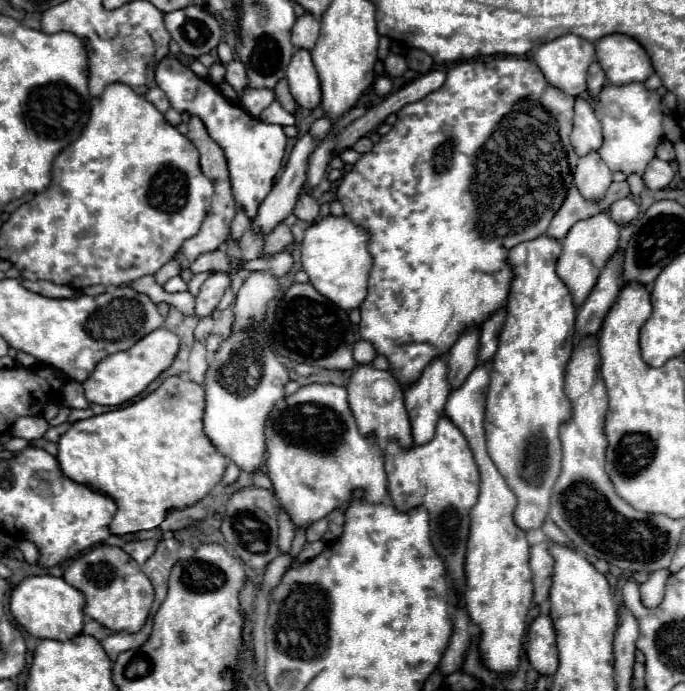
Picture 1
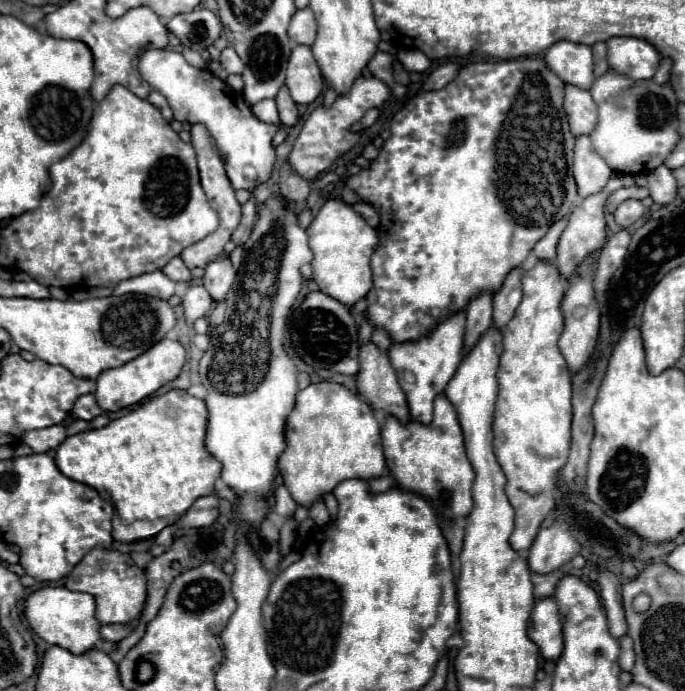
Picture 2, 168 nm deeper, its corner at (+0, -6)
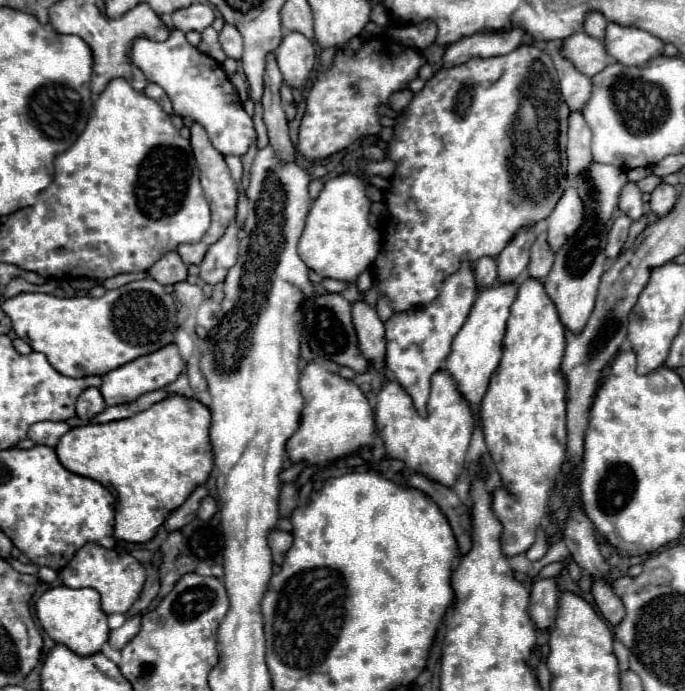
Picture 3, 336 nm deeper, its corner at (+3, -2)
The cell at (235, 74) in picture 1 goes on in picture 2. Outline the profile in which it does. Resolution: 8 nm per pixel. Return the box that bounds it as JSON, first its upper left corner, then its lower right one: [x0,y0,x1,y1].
[219,46,245,74]

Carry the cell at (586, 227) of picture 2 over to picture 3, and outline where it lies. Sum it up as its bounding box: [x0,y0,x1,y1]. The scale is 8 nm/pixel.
[546,188,582,254]

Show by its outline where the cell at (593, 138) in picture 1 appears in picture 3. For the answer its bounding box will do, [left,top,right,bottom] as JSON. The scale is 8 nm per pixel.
[548,40,592,110]

